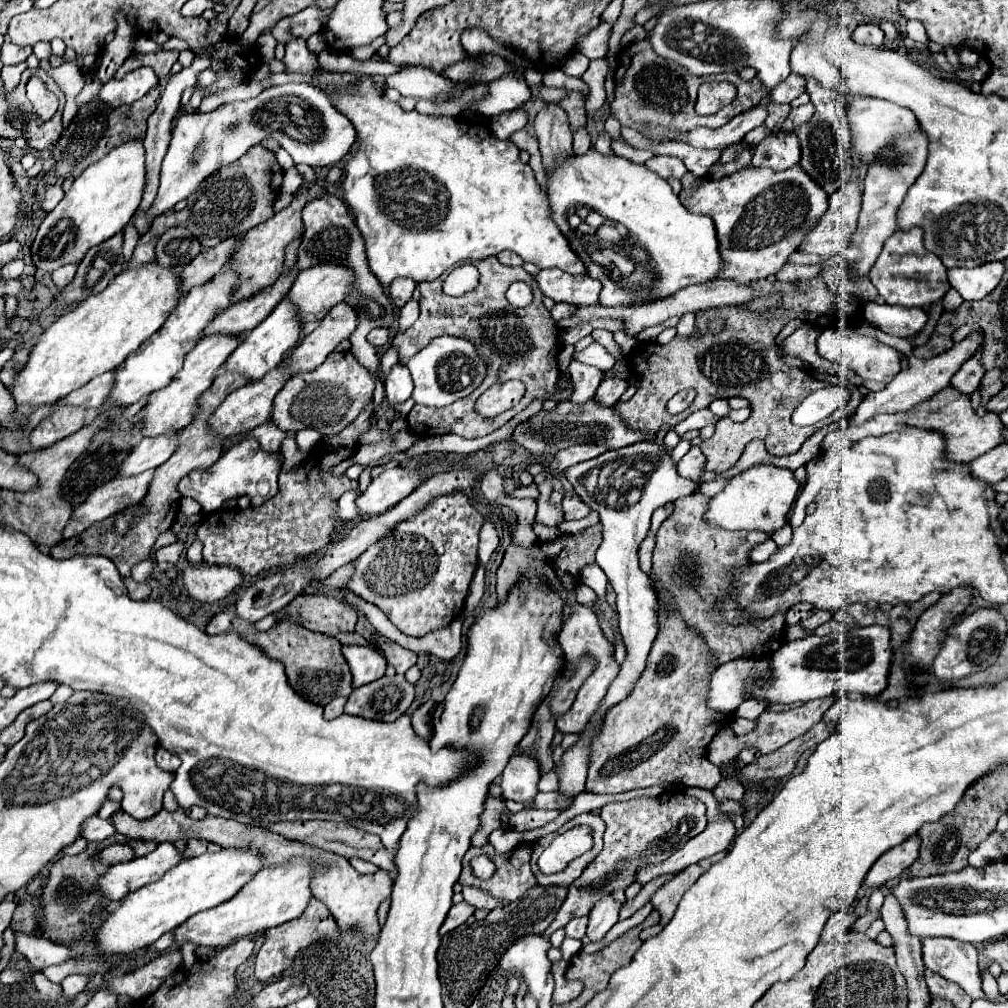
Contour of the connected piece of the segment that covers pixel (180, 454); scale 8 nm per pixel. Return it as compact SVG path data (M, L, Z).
M223 369L215 375L213 385L201 395L199 409L197 409L197 413L193 415L191 425L187 425L187 427L185 427L183 431L179 431L179 435L177 435L177 439L179 439L177 451L175 451L163 465L159 465L159 467L155 469L153 481L149 483L149 489L147 489L147 495L145 495L143 501L139 503L139 505L145 509L145 513L133 519L133 525L129 527L129 531L127 531L125 535L117 537L117 533L113 533L113 519L109 517L109 519L105 519L105 521L93 523L87 531L83 531L83 533L77 535L77 537L73 537L73 539L63 539L61 543L57 543L57 545L51 549L51 557L55 557L55 559L69 559L69 557L79 555L79 553L105 555L105 557L109 557L109 559L115 563L115 567L119 569L121 579L123 579L125 587L129 589L129 597L131 597L133 601L143 601L143 599L147 599L149 593L151 593L151 587L149 587L149 585L143 585L143 583L135 583L133 577L131 577L131 567L133 567L135 563L143 561L143 559L149 555L149 551L151 551L155 539L159 537L159 533L171 529L171 525L175 523L177 511L179 511L179 499L181 499L181 495L179 495L179 491L177 491L177 483L179 483L187 473L197 471L197 469L207 469L209 465L213 465L213 463L219 459L219 455L221 455L221 445L217 445L215 437L211 435L211 431L209 431L209 427L207 427L207 419L209 419L209 415L221 405L221 401L223 401L231 391L243 387L245 383L247 383L247 381L245 381L241 375L229 373L229 371L223 371Z

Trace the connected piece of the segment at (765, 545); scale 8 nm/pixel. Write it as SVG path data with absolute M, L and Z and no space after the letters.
M769 537L767 541L763 541L761 545L755 545L755 549L749 551L749 559L751 559L753 563L761 563L761 561L767 561L775 551L777 551L777 545L775 545L775 541Z

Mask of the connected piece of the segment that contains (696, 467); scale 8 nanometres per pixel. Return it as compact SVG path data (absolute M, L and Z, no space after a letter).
M691 447L689 453L679 461L679 473L683 473L685 479L697 481L699 475L703 473L703 465L705 465L705 455L701 453L699 447Z

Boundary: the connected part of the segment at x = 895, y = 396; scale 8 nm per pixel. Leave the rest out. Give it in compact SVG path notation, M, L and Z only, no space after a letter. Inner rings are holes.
M971 335L969 339L953 345L953 349L931 357L931 359L917 359L917 357L909 357L909 369L899 371L897 377L887 385L887 389L877 391L877 393L869 393L861 405L857 407L857 411L851 415L851 425L861 425L865 421L869 421L869 417L875 417L877 413L905 413L909 411L913 405L933 397L933 393L945 389L951 381L951 377L959 371L959 367L977 351L977 345L983 345L983 337L979 335Z

